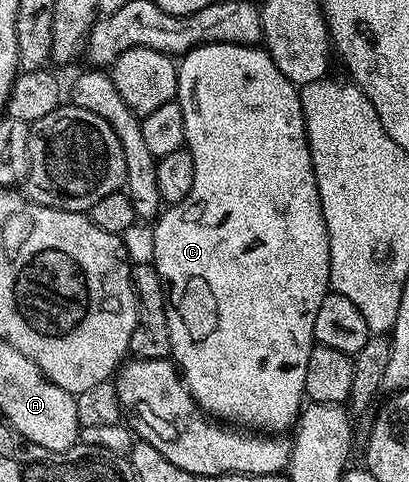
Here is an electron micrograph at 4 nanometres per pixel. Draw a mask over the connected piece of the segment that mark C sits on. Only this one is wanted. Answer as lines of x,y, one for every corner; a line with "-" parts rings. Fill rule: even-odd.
215,43
214,45
196,45
189,53
181,58
178,65
178,96
176,100
184,111
184,135
186,136
185,148
190,150
192,163
196,163
196,179
192,179
192,191
179,203
161,210
160,216
153,222
154,228
154,258
152,264
154,270
160,275
162,287
166,290
166,314
168,315
168,335
170,336
170,357
175,366
180,370
180,376
187,389
190,390
194,401
202,409
203,413
214,419
221,419
226,423
237,423
242,427
249,427
254,431
286,431
297,422
299,413
304,408
306,397
306,376
308,375
308,359
315,347
314,324
316,323
316,311
320,311
320,303
324,303
326,294
331,292
330,287
330,240
328,239
328,227
324,223
320,195
316,187
316,175
312,167
312,155
306,138
306,120
300,103
299,86
293,85
284,75
280,75
280,67
272,63
272,59
266,54
265,48
258,45
233,45
232,43

